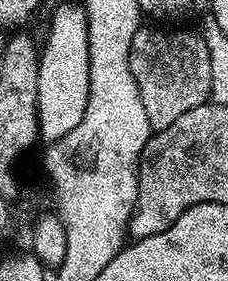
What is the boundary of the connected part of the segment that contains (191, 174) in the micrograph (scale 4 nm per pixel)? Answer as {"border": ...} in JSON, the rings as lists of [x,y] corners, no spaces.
{"border":[[[209,101],[199,108],[191,108],[191,112],[183,112],[183,116],[179,116],[179,120],[171,124],[171,128],[158,130],[150,137],[145,151],[141,153],[137,183],[137,209],[133,211],[133,218],[129,221],[129,234],[134,239],[155,236],[171,228],[171,224],[175,224],[175,220],[179,220],[179,216],[183,216],[187,208],[209,202]]]}

